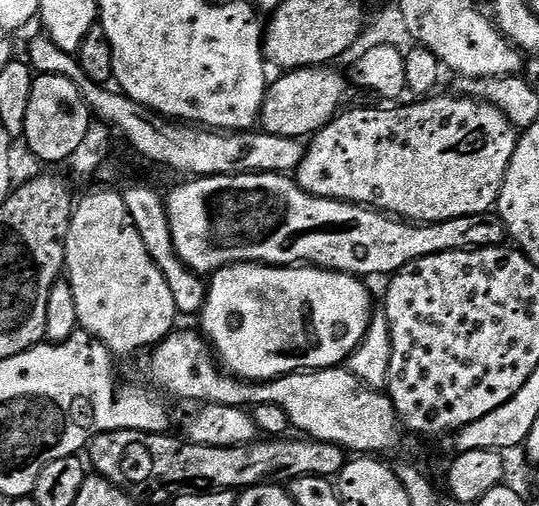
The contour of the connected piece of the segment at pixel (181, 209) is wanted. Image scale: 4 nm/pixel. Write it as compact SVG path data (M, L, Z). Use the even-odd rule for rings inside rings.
M234 173L232 177L194 177L182 181L185 182L182 185L175 186L170 193L167 193L165 210L171 223L171 235L178 256L185 262L188 269L193 269L202 275L212 275L218 269L228 265L279 265L282 267L302 265L319 269L332 269L337 273L352 273L353 276L362 279L381 276L384 278L386 275L398 273L403 267L407 267L407 263L411 263L415 259L423 259L427 255L439 255L440 253L459 251L460 249L490 249L493 245L504 246L507 241L505 223L501 220L501 214L496 211L463 215L459 219L447 219L446 221L410 223L404 219L398 219L390 214L383 213L380 209L371 209L368 205L352 205L350 201L336 201L335 199L316 197L307 191L303 191L300 184L292 176L283 173Z

